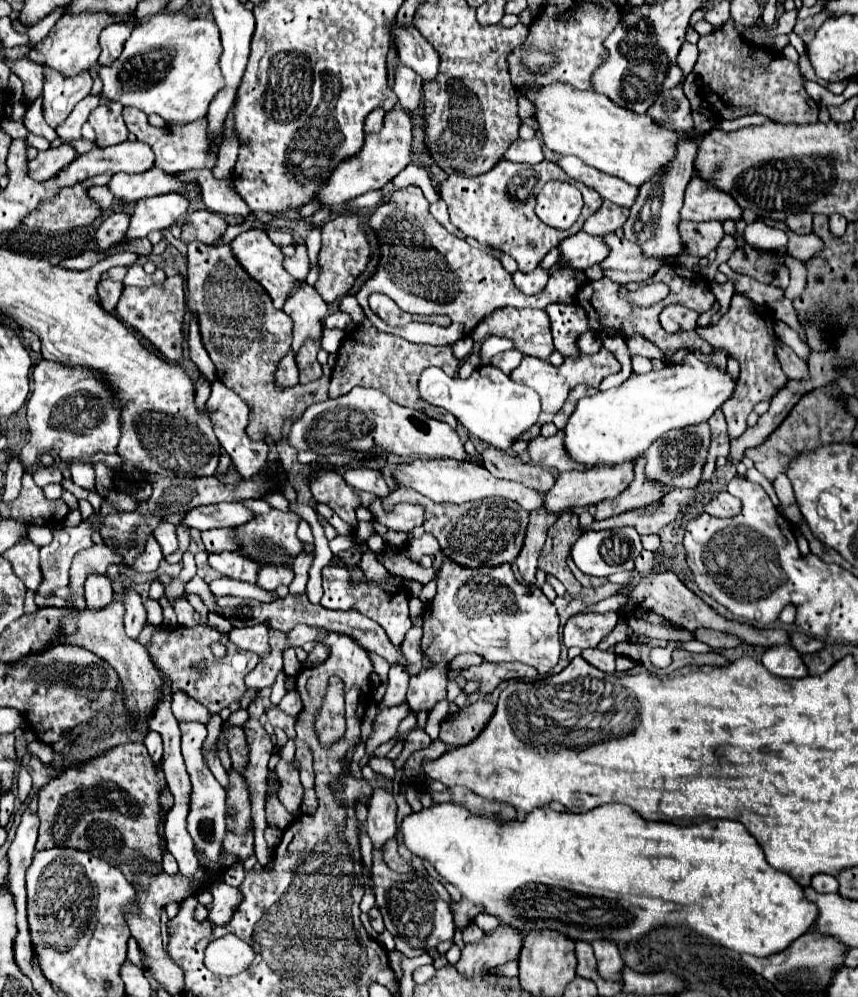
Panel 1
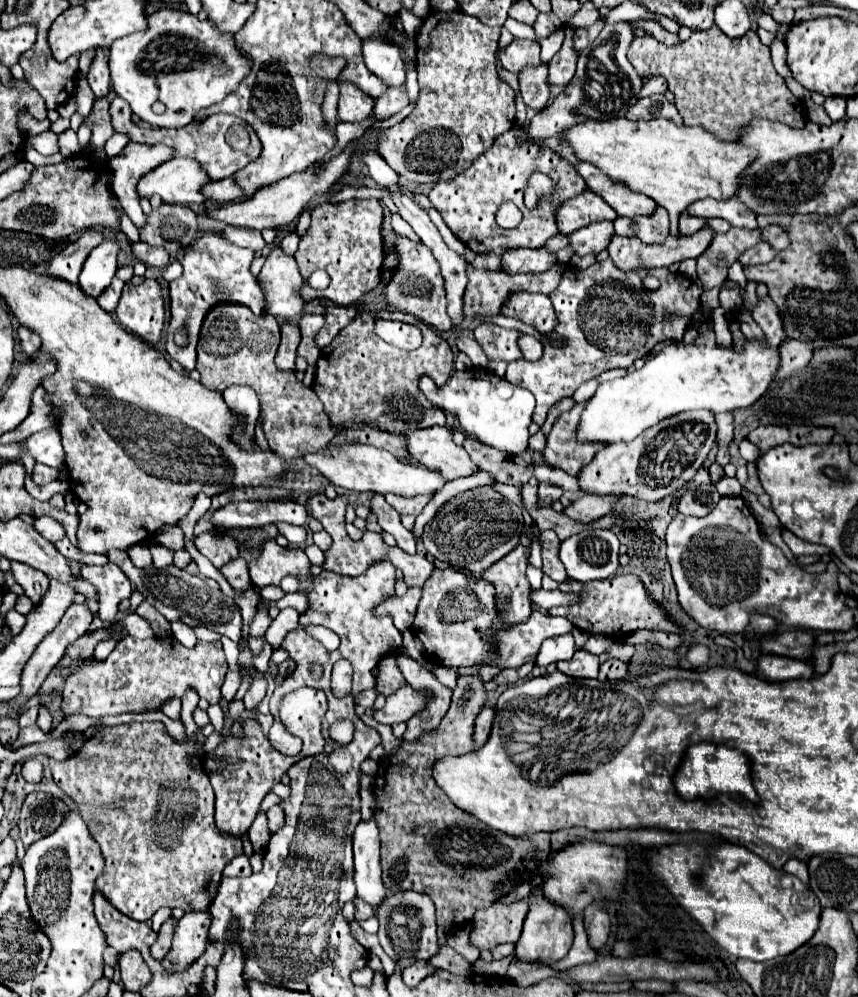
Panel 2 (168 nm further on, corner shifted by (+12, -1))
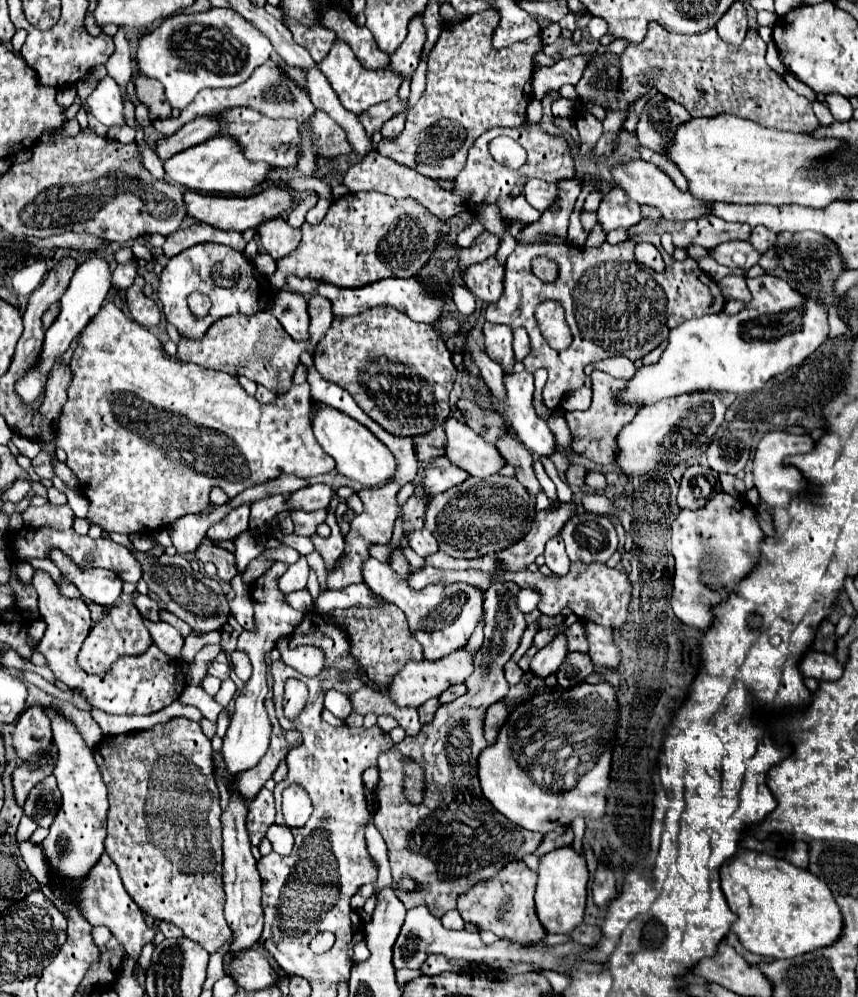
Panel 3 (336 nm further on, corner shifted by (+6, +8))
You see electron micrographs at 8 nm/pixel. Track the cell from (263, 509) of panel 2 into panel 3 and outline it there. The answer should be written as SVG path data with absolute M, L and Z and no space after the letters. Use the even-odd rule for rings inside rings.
M310 485L304 489L298 489L294 493L290 493L290 497L286 499L286 503L290 505L292 511L318 511L318 509L326 509L330 505L330 497L332 497L334 489L328 485Z

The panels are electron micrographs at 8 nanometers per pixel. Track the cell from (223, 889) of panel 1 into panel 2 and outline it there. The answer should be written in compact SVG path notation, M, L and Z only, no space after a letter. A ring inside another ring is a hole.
M210 910L184 914L180 918L172 938L172 948L162 960L162 966L168 974L186 970L204 954L208 944L208 926L210 926Z

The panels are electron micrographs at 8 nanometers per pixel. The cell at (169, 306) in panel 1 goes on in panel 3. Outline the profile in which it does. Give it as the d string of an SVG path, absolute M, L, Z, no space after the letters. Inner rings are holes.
M136 275L136 281L132 283L132 287L126 289L126 305L132 313L132 319L142 327L150 329L160 323L162 311L156 305L156 301L144 295L144 285L146 285L146 279L142 275Z

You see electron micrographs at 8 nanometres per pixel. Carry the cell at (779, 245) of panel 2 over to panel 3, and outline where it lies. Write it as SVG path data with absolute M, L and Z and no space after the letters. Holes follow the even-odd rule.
M754 227L752 235L750 235L750 243L760 251L764 253L766 249L770 249L770 245L774 245L776 241L776 233L770 233L766 227Z

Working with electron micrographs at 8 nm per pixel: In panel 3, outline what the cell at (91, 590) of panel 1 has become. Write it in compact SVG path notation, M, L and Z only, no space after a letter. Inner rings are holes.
M42 703L28 707L14 731L14 747L16 753L30 765L36 765L36 755L44 749L50 749L52 729L50 719L42 713Z

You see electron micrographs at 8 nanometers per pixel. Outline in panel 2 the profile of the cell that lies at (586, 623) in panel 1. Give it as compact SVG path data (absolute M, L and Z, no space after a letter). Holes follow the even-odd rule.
M562 634L556 638L548 638L542 642L540 652L536 656L536 666L548 666L548 664L556 664L560 660L570 660L576 652L576 644L574 644L574 636L572 634Z

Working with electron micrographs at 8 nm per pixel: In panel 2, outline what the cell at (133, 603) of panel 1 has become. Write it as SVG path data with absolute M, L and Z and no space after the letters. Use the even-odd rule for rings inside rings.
M112 562L104 566L82 566L82 576L100 590L100 618L114 620L122 598L130 598L132 586L126 574Z

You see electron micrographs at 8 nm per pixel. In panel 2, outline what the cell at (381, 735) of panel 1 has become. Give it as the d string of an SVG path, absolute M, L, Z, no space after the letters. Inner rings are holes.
M410 684L400 686L394 694L386 698L386 706L374 712L374 718L380 724L394 724L394 722L408 722L412 716L420 714L426 708L428 694L412 688Z

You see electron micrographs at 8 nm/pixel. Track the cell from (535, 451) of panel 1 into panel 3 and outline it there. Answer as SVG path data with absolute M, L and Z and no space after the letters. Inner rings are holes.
M592 371L592 405L586 411L568 411L566 413L566 423L572 431L572 451L594 461L600 465L608 465L614 461L614 453L616 453L616 435L618 431L628 425L634 415L636 415L636 407L620 407L612 401L614 391L618 391L626 381L624 379L614 379L604 371Z

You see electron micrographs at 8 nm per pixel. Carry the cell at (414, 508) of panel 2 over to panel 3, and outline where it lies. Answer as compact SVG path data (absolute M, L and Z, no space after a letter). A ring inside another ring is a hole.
M436 457L428 467L424 467L424 477L422 477L422 491L426 495L438 495L446 489L452 489L454 485L460 485L468 479L470 475L456 465L452 465L446 457Z

